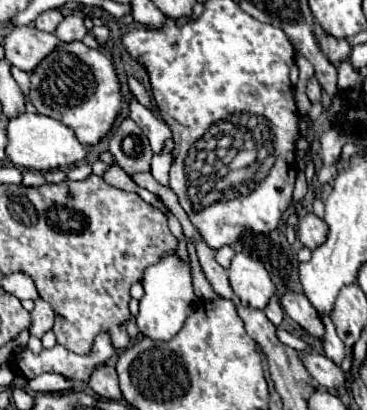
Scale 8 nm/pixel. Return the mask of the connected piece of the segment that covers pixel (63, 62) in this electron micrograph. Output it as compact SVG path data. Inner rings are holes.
M82 41L60 43L34 71L30 103L38 113L62 121L76 131L84 145L96 145L122 113L124 95L118 73L102 49L90 49Z

